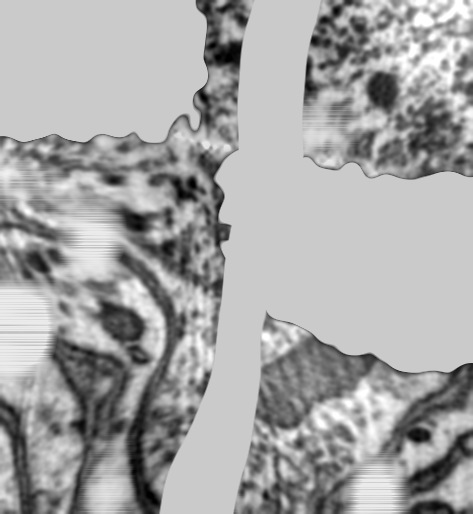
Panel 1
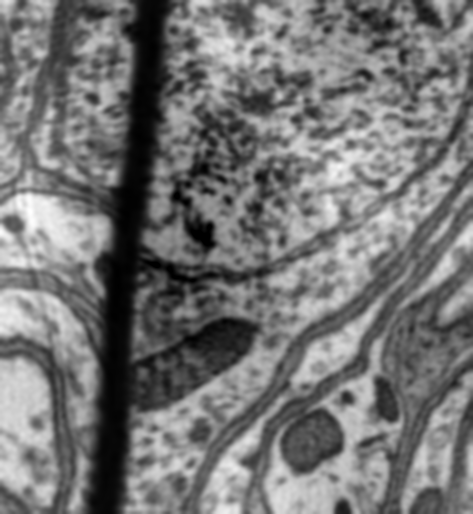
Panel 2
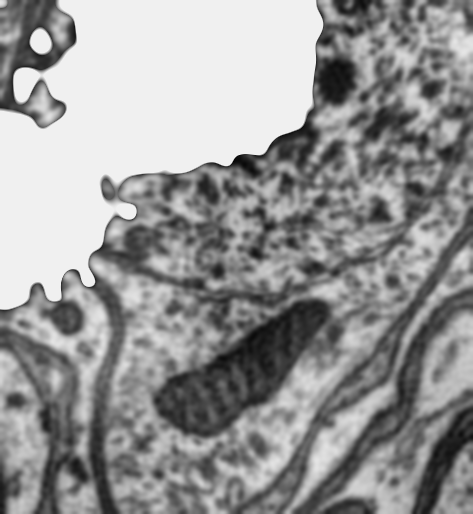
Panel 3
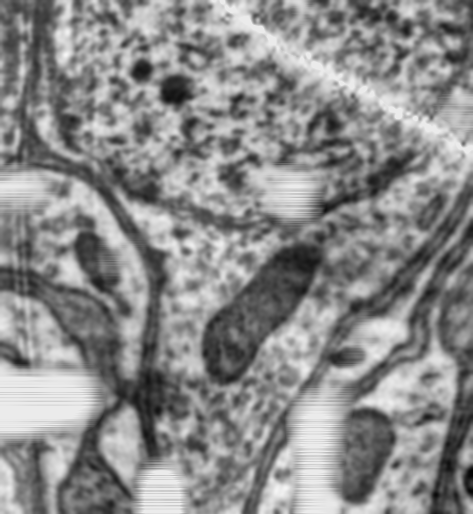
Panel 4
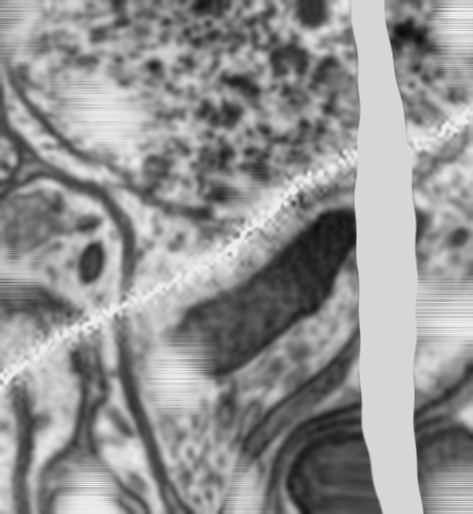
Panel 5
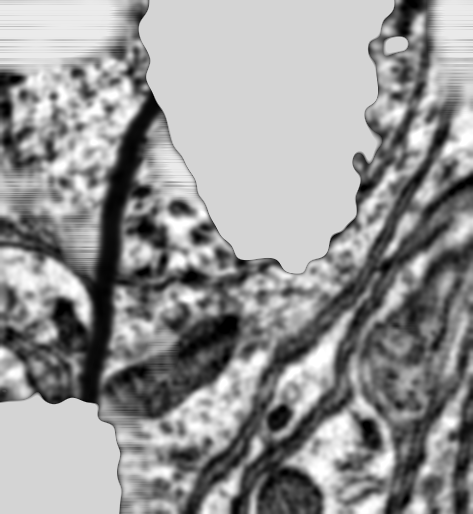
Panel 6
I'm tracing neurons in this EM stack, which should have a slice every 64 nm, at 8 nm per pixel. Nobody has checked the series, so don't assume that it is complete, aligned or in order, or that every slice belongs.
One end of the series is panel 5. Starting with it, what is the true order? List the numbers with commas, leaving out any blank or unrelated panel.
5, 3, 1, 4, 6, 2

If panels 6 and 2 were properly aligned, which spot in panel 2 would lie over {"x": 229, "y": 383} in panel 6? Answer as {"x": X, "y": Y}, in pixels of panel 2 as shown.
{"x": 252, "y": 366}

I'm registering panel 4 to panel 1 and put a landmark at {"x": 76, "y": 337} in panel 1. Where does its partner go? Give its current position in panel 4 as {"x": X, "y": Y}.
{"x": 58, "y": 283}

